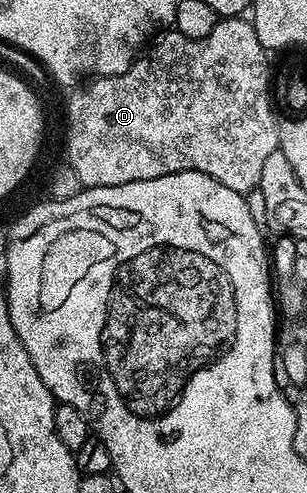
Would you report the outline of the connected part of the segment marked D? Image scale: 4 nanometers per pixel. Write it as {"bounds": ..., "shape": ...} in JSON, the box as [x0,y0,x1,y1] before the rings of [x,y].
{"bounds":[65,17,279,193],"shape":[[[243,17],[220,18],[213,33],[209,33],[209,37],[200,39],[190,39],[182,35],[180,31],[168,30],[150,44],[151,52],[149,52],[149,47],[146,53],[140,54],[136,58],[129,69],[125,69],[125,73],[92,78],[70,92],[72,95],[71,100],[67,103],[67,157],[65,159],[77,171],[83,187],[129,185],[133,181],[149,181],[162,175],[196,171],[221,181],[221,185],[225,185],[225,189],[246,193],[258,188],[261,181],[261,169],[264,168],[269,153],[279,150],[279,121],[275,119],[276,110],[271,101],[269,52],[261,45],[261,41],[257,41],[254,22],[247,20],[246,23],[245,20],[246,18]]]}

